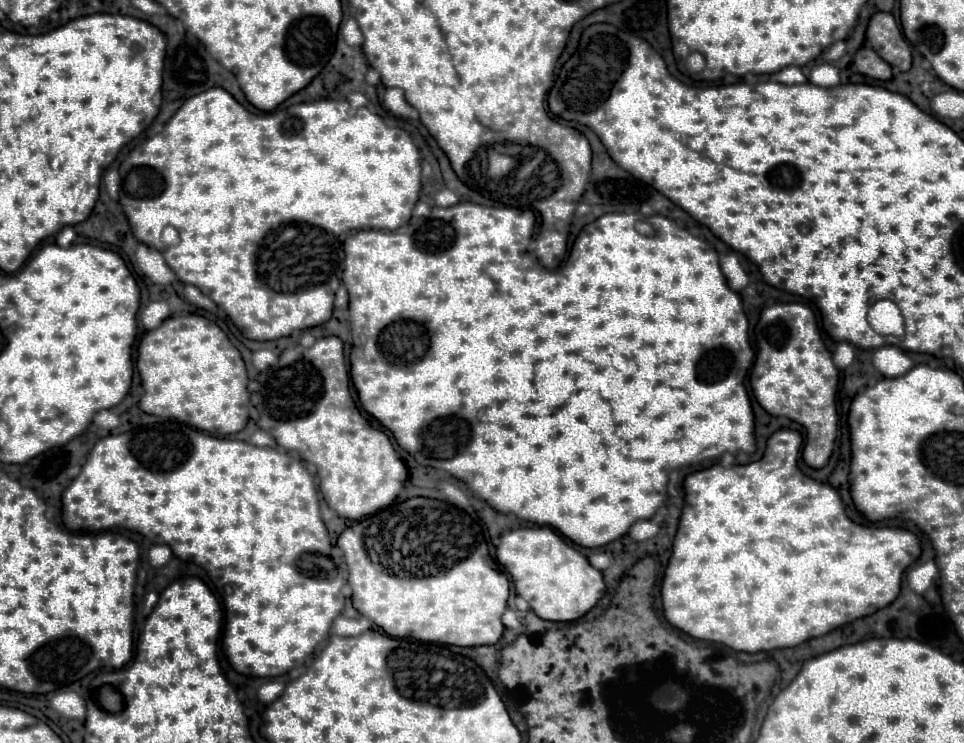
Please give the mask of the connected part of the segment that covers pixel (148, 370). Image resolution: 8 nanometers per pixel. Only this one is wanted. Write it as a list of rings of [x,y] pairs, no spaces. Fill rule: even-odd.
[[[188,314],[188,316],[174,316],[164,320],[162,326],[146,332],[146,336],[142,338],[138,346],[136,366],[142,376],[142,386],[146,390],[146,394],[140,400],[140,408],[144,412],[162,418],[176,418],[214,436],[236,434],[246,426],[250,414],[246,364],[238,348],[230,342],[230,338],[208,318],[198,314]]]

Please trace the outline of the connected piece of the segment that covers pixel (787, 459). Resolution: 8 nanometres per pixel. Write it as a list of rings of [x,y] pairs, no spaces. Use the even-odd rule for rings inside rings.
[[[778,430],[768,438],[768,446],[766,446],[762,460],[746,464],[746,466],[732,466],[732,468],[724,468],[724,466],[716,464],[708,470],[694,472],[684,480],[686,504],[684,504],[680,526],[678,526],[678,532],[674,538],[672,556],[670,556],[670,562],[668,562],[668,568],[664,572],[664,580],[662,580],[664,616],[672,626],[690,634],[692,638],[720,642],[720,644],[726,644],[726,646],[738,650],[738,652],[762,652],[762,650],[798,646],[804,640],[828,634],[830,630],[834,630],[842,624],[848,624],[856,618],[868,616],[880,608],[886,608],[898,596],[904,570],[912,562],[916,562],[922,554],[918,536],[910,530],[904,530],[904,528],[864,526],[864,524],[858,524],[852,518],[848,518],[846,506],[844,506],[838,490],[826,482],[816,482],[814,478],[806,476],[798,468],[800,450],[802,450],[802,434],[800,432]]]

